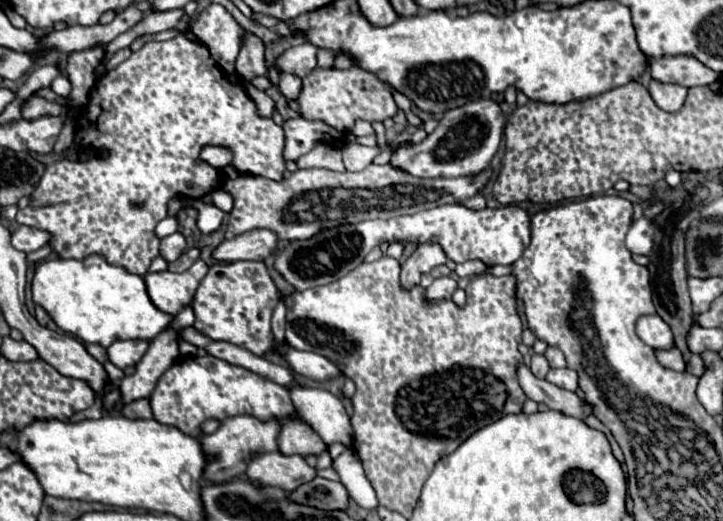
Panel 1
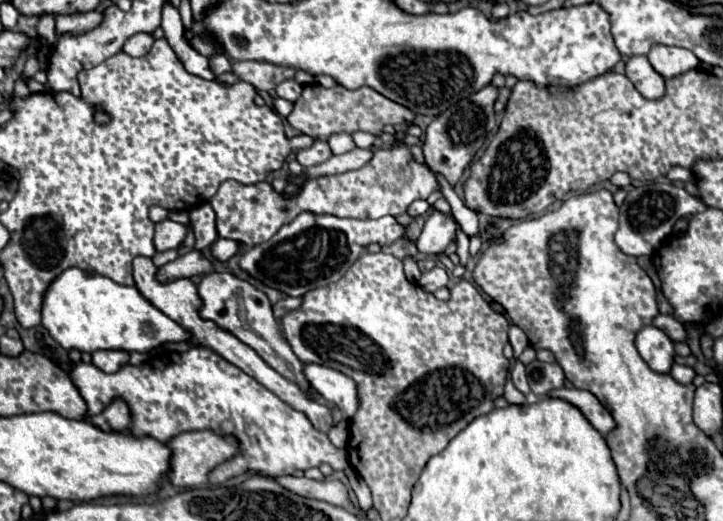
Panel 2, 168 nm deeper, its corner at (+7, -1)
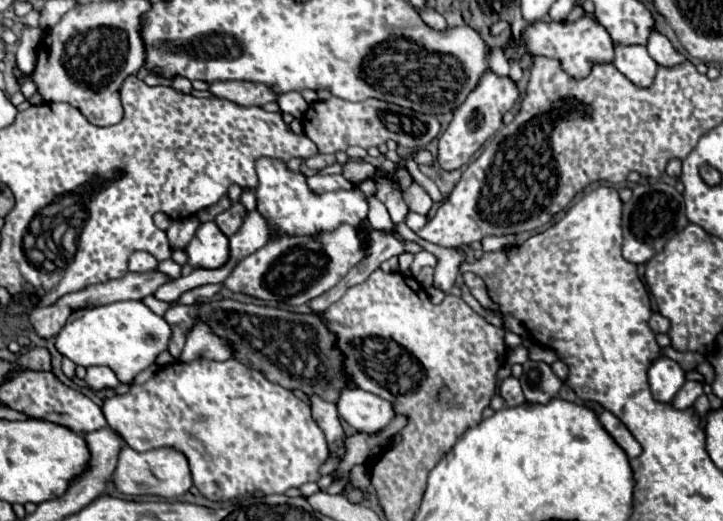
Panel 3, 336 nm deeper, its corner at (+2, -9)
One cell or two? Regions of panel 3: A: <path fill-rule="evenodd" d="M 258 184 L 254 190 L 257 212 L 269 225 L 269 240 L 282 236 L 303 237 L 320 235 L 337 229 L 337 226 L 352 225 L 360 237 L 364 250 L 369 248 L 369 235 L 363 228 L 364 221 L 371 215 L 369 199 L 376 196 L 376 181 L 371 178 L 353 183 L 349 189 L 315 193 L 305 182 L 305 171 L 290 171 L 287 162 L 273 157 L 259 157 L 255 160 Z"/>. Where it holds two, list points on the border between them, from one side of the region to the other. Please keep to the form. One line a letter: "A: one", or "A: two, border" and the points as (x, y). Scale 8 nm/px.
A: one

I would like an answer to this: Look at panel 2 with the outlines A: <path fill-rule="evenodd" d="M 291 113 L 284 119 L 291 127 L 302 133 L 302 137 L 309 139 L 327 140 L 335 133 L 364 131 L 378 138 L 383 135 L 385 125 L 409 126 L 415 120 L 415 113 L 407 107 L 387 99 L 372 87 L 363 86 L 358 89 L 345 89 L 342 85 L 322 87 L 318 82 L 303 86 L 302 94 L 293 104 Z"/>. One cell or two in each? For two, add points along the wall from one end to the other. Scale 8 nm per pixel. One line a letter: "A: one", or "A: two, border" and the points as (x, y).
A: one

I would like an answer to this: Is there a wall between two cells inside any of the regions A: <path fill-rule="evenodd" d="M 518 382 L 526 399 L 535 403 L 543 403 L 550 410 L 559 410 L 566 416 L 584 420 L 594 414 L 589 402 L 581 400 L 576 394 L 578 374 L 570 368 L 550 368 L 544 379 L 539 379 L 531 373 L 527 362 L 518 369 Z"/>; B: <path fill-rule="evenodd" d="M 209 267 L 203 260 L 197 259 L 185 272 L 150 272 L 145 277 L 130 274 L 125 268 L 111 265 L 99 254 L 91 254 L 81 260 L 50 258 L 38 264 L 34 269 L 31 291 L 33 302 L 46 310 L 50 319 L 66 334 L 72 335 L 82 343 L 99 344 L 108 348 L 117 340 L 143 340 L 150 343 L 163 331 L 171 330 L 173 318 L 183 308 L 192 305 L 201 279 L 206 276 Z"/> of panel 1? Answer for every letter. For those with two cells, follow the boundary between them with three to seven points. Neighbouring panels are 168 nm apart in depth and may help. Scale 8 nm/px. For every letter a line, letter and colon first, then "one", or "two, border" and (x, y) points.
A: two, border (543, 379), (555, 383), (564, 389), (574, 391)
B: two, border (144, 277), (143, 281), (149, 298), (162, 311), (169, 313), (173, 317)

